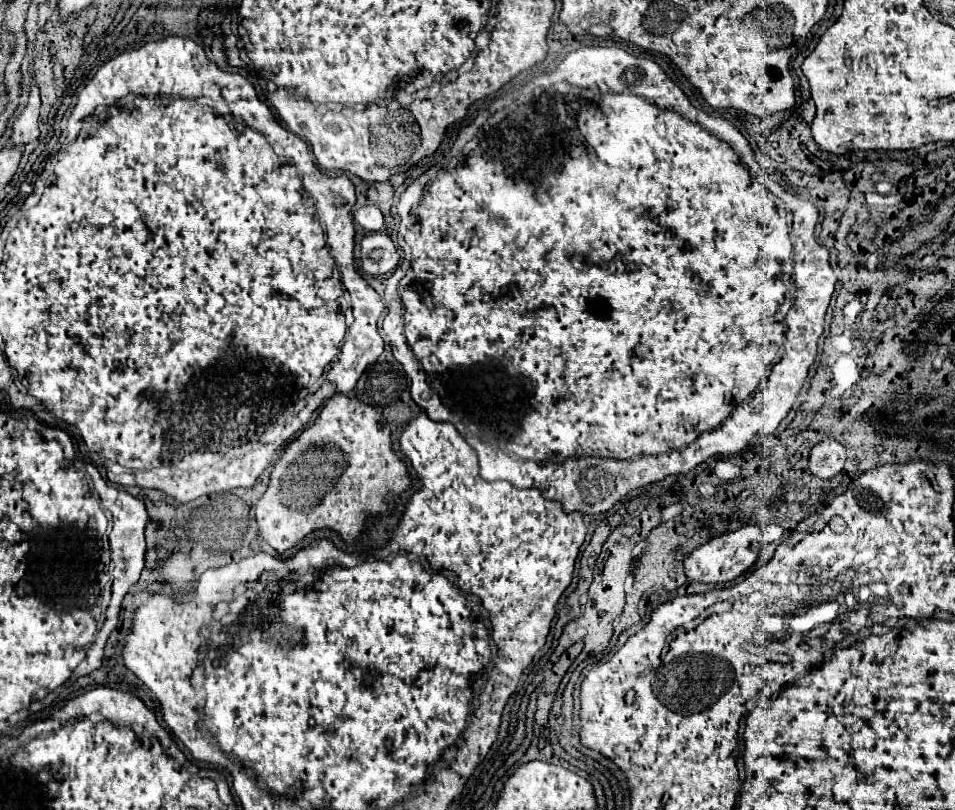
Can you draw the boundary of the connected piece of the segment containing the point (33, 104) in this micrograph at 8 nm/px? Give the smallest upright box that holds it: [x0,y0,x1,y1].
[11,86,39,146]

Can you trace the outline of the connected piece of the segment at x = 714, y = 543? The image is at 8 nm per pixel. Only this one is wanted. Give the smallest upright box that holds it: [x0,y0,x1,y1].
[683,526,781,582]

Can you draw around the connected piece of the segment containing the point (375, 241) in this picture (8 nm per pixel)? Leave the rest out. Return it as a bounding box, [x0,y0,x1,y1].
[361,232,399,276]

